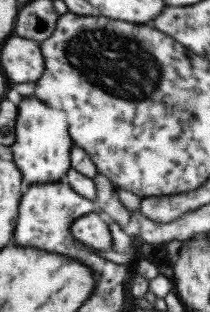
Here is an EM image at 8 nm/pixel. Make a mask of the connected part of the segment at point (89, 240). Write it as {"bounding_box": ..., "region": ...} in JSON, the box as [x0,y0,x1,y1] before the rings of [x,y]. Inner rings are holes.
{"bounding_box":[71,214,113,252],"region":[[[89,214],[89,216],[79,218],[73,224],[71,232],[73,232],[73,236],[77,240],[81,240],[87,246],[91,246],[93,250],[107,252],[107,250],[113,248],[113,238],[109,234],[109,228],[97,214]]]}

